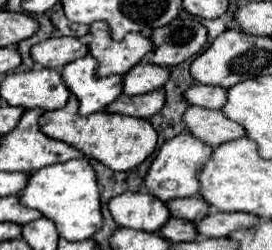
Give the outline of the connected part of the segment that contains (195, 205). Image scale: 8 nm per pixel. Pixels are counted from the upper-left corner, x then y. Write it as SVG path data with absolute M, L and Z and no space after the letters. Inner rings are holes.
M200 195L196 197L188 197L188 199L172 199L170 203L166 203L172 217L180 217L180 219L188 219L192 223L200 223L208 213L210 213L210 205L206 203L206 199L202 199Z

